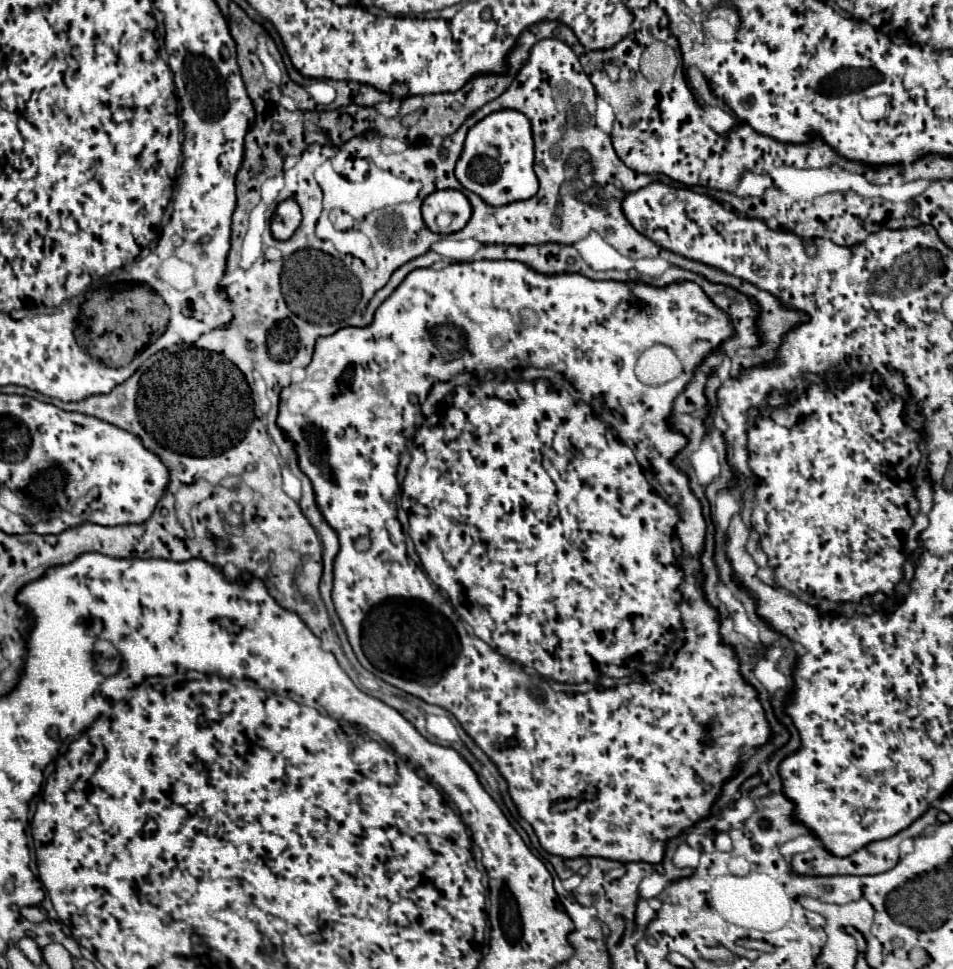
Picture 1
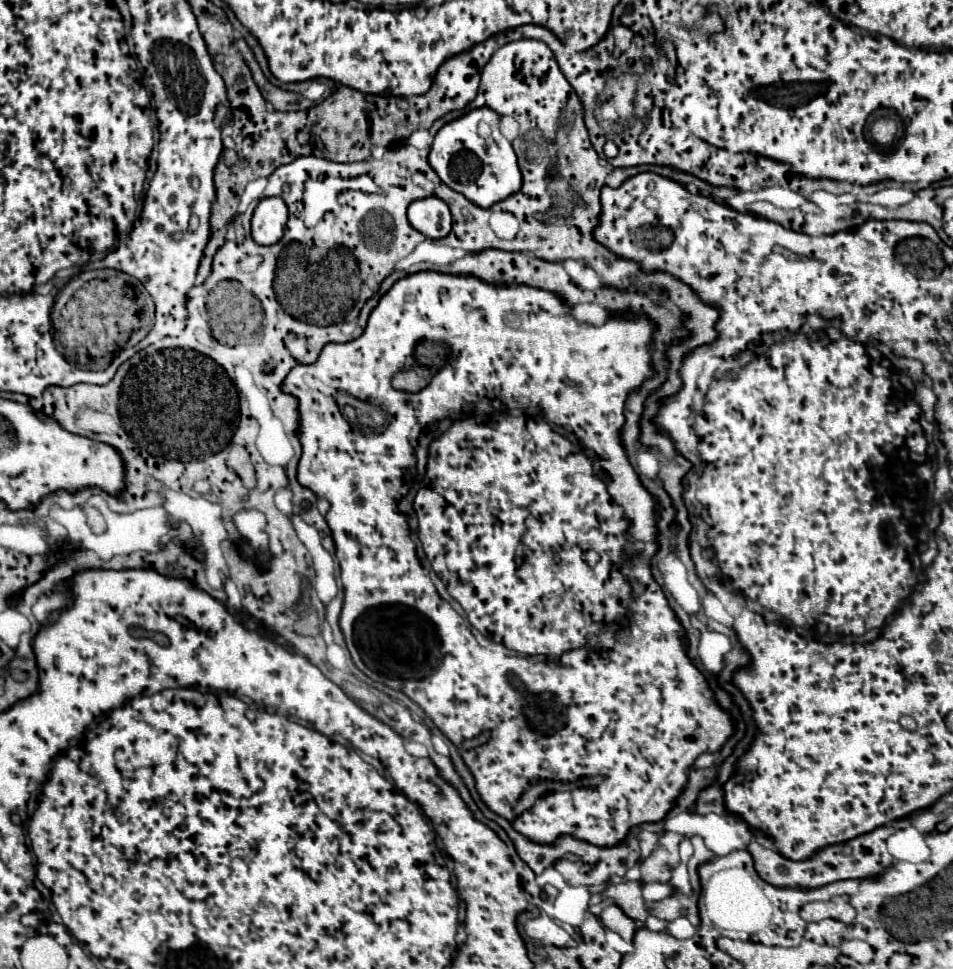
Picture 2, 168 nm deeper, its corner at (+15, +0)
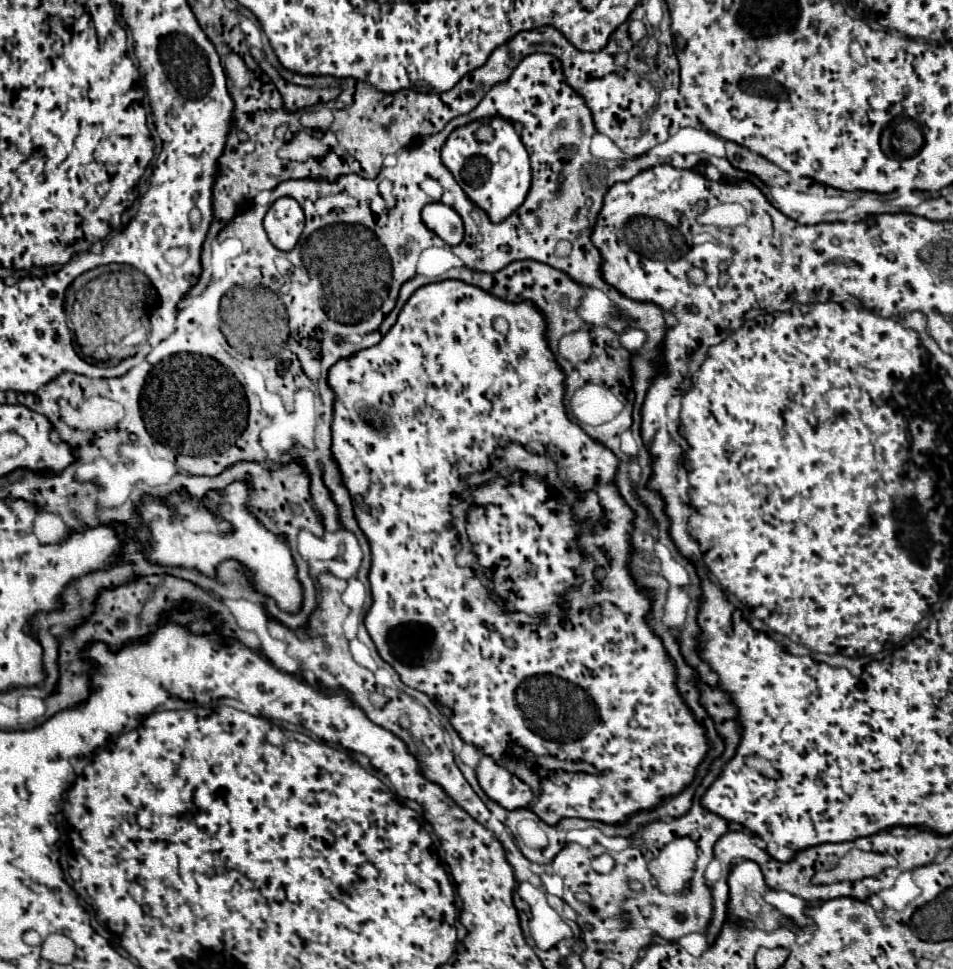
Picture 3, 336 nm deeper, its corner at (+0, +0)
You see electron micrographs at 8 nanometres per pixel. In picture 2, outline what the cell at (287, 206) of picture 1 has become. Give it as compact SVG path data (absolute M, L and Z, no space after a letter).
M262 198L252 216L252 238L262 246L276 244L288 222L288 208L282 198Z

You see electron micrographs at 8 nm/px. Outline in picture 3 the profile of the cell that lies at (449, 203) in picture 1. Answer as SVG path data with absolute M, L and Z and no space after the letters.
M433 202L423 208L421 218L425 226L433 230L445 244L457 246L463 240L463 222L461 222L461 216L453 208L441 202Z

